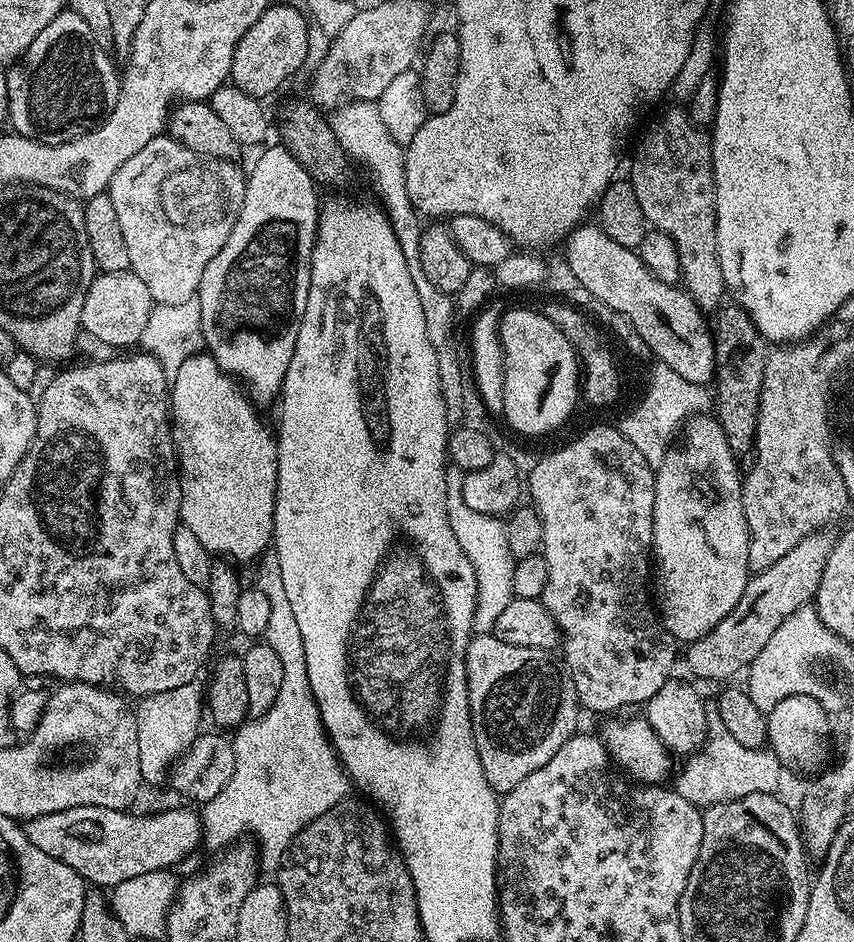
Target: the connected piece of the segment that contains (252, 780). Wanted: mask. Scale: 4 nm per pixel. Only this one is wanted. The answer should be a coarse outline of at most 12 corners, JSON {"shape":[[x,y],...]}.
{"shape":[[274,550],[255,587],[282,690],[231,741],[205,833],[253,832],[261,869],[349,795]]}

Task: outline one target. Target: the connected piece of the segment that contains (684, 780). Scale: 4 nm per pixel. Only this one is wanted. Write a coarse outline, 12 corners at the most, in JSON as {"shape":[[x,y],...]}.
{"shape":[[717,709],[674,790],[703,810],[775,793],[768,748],[742,746]]}

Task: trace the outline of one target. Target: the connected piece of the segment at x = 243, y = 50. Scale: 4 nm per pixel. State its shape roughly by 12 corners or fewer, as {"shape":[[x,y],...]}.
{"shape":[[273,3],[242,34],[231,83],[270,95],[309,59],[309,17]]}

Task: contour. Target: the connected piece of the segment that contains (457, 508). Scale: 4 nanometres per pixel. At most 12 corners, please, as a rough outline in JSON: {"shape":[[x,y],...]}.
{"shape":[[448,482],[448,521],[476,575],[475,627],[514,599],[504,520],[462,502]]}

